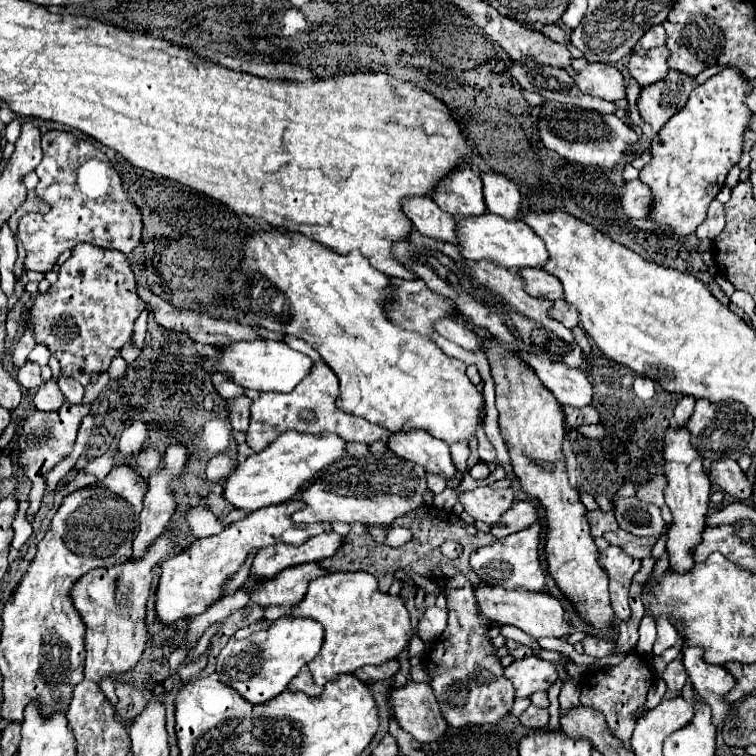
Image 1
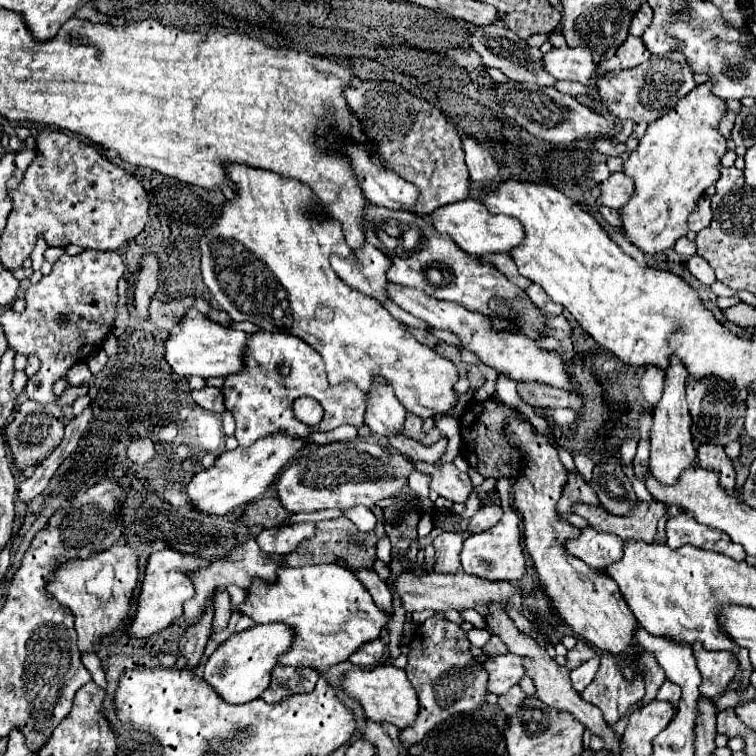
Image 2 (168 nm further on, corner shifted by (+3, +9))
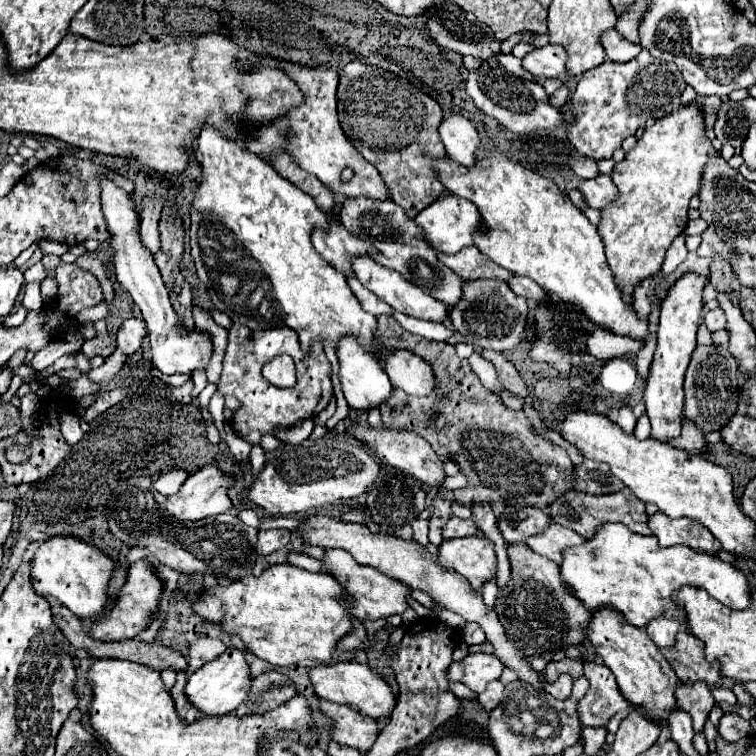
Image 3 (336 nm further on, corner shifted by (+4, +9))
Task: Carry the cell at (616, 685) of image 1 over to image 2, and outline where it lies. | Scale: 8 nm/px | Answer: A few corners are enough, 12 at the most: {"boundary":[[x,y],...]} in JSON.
{"boundary":[[608,653],[580,693],[614,725],[644,697],[644,679],[626,681]]}

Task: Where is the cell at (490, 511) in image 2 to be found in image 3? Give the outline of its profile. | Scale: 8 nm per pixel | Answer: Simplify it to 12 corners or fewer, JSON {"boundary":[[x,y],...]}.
{"boundary":[[451,517],[443,529],[445,539],[477,533],[473,517]]}

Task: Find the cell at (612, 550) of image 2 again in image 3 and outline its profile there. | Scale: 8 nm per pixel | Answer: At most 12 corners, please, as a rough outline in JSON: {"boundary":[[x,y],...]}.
{"boundary":[[563,525],[531,537],[529,547],[537,555],[561,565],[567,547],[587,539]]}

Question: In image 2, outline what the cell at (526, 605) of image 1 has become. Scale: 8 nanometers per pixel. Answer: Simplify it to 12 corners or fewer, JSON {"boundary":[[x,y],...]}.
{"boundary":[[402,571],[394,583],[408,613],[488,611],[508,601],[508,581]]}

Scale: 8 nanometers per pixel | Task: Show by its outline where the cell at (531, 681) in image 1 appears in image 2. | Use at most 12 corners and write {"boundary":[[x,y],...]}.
{"boundary":[[488,657],[488,691],[506,693],[524,677],[522,657]]}

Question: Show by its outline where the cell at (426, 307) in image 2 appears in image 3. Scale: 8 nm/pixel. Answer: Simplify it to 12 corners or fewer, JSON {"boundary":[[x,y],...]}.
{"boundary":[[371,257],[357,279],[395,311],[445,323],[451,309]]}

